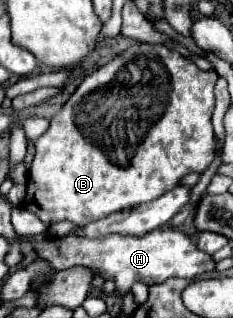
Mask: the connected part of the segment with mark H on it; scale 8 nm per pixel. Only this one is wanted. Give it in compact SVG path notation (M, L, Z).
M156 229L152 233L146 233L142 237L122 237L112 235L104 239L80 239L80 237L48 237L44 243L38 243L34 247L40 257L52 263L56 271L64 271L76 265L90 267L98 271L104 279L116 279L116 291L128 293L134 281L142 281L146 285L154 285L160 281L166 281L170 277L184 277L192 279L202 273L210 273L216 269L216 261L200 251L196 243L176 229Z

